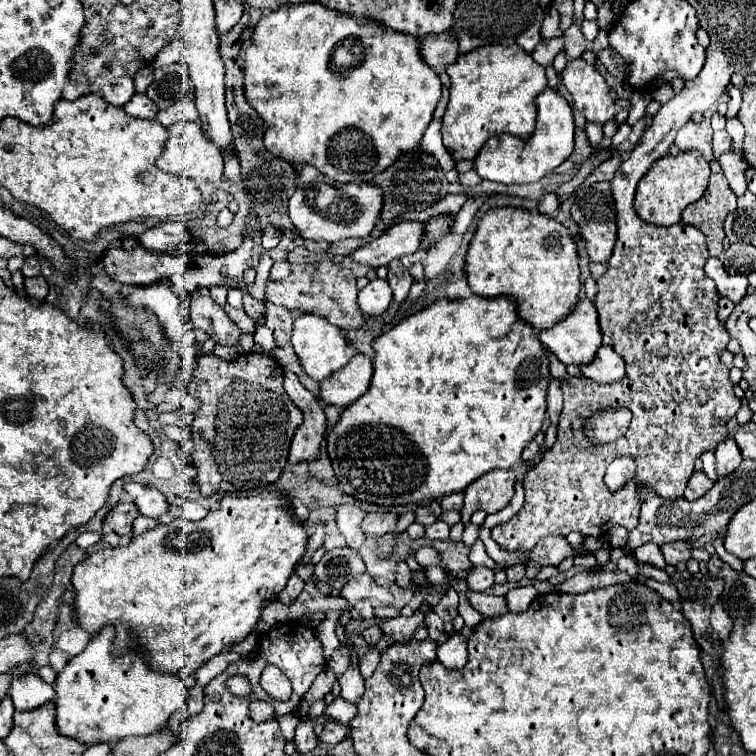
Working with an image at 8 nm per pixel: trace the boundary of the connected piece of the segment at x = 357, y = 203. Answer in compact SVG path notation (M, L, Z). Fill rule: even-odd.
M303 166L297 190L289 198L289 216L305 240L335 244L345 238L367 238L377 224L377 216L381 216L381 188L365 182L353 184L353 192L345 192L343 184L327 180L313 166Z

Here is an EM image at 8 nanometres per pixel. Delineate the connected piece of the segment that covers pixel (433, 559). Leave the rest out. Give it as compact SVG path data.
M426 546L419 549L415 558L422 567L439 566L441 563L441 556L432 546Z

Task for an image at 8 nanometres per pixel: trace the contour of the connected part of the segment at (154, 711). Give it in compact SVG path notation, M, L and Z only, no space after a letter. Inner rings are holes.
M105 626L101 634L97 634L95 638L89 640L87 648L81 654L71 658L67 662L67 666L61 672L57 672L57 678L55 678L57 732L63 734L63 736L69 736L69 738L75 738L75 740L79 740L81 744L87 744L87 746L93 746L93 744L99 744L99 742L115 744L117 740L121 740L125 736L155 734L163 726L167 726L171 714L184 706L189 698L189 691L181 684L181 680L177 676L153 672L145 664L141 652L131 650L125 656L115 658L111 654L113 640L115 640L115 628Z

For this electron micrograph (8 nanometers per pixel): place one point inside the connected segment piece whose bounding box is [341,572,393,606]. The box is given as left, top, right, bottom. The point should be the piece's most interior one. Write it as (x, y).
(362, 587)

